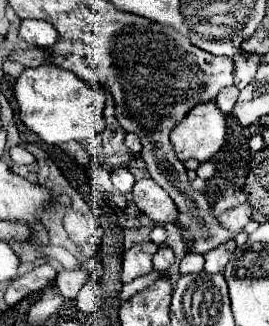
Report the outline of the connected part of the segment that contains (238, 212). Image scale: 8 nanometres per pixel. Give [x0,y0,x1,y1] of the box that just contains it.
[218,203,250,233]

